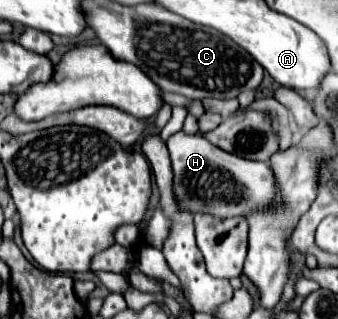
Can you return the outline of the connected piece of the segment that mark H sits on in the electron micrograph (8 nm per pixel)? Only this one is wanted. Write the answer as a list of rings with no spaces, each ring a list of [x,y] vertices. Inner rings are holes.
[[[176,132],[166,140],[170,150],[172,168],[174,168],[174,194],[180,208],[196,212],[214,214],[220,218],[246,216],[254,208],[270,206],[278,200],[276,180],[266,162],[244,160],[234,154],[220,150],[202,134],[188,136],[184,132]]]

